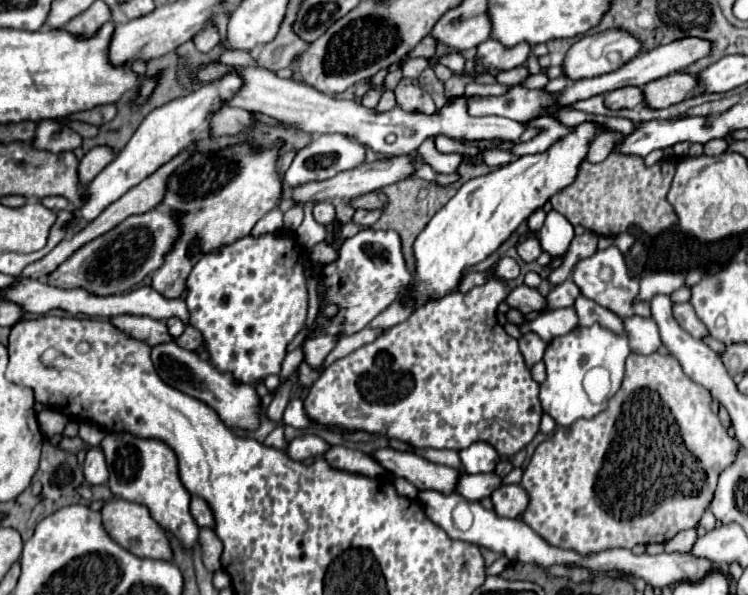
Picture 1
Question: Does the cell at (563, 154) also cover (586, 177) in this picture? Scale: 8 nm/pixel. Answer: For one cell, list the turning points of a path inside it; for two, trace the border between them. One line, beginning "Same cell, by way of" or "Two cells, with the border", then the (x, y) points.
Two cells, with the border (550, 200), (558, 191), (562, 191), (564, 187), (573, 183), (573, 180), (576, 179), (580, 163), (586, 160)

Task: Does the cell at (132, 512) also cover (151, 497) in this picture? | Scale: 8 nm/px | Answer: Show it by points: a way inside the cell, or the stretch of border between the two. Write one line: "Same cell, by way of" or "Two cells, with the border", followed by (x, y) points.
Two cells, with the border (112, 497), (145, 505), (152, 519), (168, 533)

